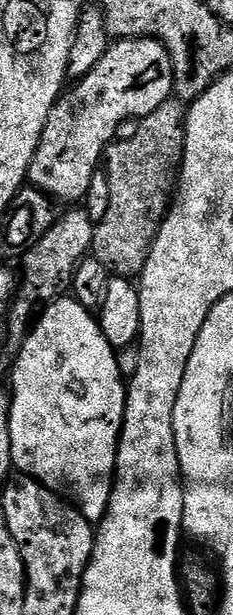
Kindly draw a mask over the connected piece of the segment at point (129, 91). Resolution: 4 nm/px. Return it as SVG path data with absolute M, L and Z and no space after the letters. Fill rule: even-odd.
M124 38L111 44L108 52L104 52L104 60L100 60L100 64L96 64L96 68L92 68L88 76L77 79L72 86L65 91L64 96L59 97L44 124L44 132L32 156L28 175L29 185L43 190L51 199L58 201L59 198L62 202L70 202L66 204L78 204L85 199L88 184L92 184L92 176L99 173L106 148L115 141L117 128L122 122L146 118L172 97L174 57L168 52L166 43L157 38Z

